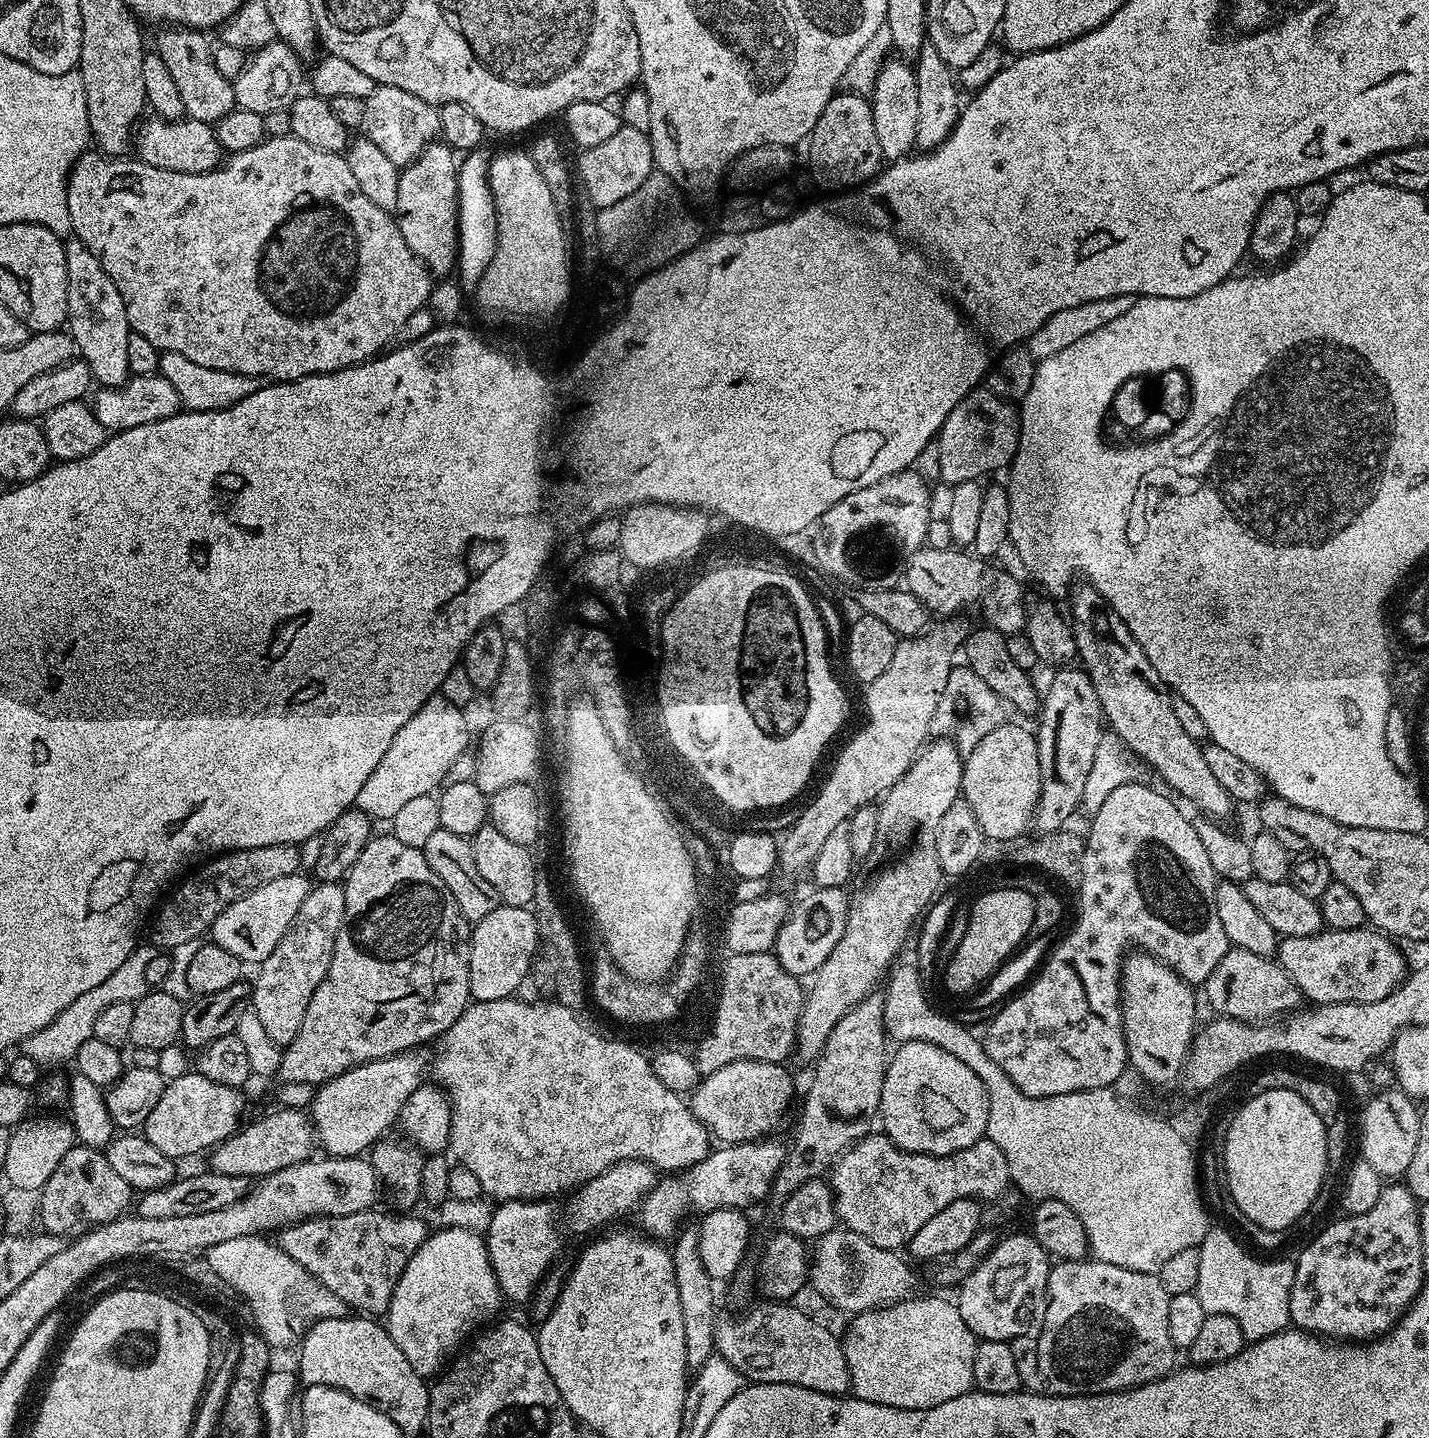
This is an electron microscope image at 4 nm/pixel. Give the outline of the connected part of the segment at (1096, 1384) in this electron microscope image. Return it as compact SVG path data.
M1095 1258L1083 1260L1062 1260L1053 1263L1048 1269L1048 1281L1046 1282L1046 1299L1042 1304L1042 1315L1039 1317L1040 1329L1036 1337L1025 1334L1011 1341L1014 1350L1014 1362L1018 1362L1018 1374L1020 1383L1027 1391L1037 1392L1043 1396L1093 1396L1103 1392L1127 1392L1130 1388L1137 1388L1143 1384L1149 1384L1155 1380L1161 1380L1163 1376L1169 1376L1177 1367L1178 1350L1170 1338L1170 1296L1166 1290L1162 1290L1162 1282L1159 1275L1151 1272L1139 1272L1138 1270L1126 1270L1126 1266L1114 1266L1110 1262L1102 1262Z

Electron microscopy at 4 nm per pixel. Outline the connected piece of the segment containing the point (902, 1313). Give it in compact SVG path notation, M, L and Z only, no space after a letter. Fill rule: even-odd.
M913 1294L907 1300L899 1300L896 1304L886 1304L882 1308L872 1308L868 1312L857 1312L851 1317L848 1329L842 1332L842 1343L846 1356L846 1366L850 1370L851 1395L866 1402L878 1402L882 1406L894 1406L902 1410L926 1410L930 1406L938 1406L941 1402L948 1402L950 1398L961 1397L962 1394L973 1391L974 1354L978 1338L963 1321L959 1307L940 1296L920 1296Z

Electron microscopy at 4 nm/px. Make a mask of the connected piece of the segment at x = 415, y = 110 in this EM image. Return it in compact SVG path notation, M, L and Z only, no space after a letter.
M377 84L364 102L363 135L379 146L386 158L390 158L390 162L394 162L401 170L416 161L422 150L426 150L426 146L440 136L437 105L427 104L422 98L410 94L410 90L398 90L398 86Z

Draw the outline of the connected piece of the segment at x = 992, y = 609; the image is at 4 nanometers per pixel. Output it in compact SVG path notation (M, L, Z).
M925 547L913 553L903 561L902 580L909 592L912 592L933 613L941 612L944 618L960 614L963 608L972 608L977 604L985 616L987 627L994 628L1004 636L1023 633L1029 609L1024 608L1024 588L1008 572L991 572L983 559L957 550L955 547L936 552Z

